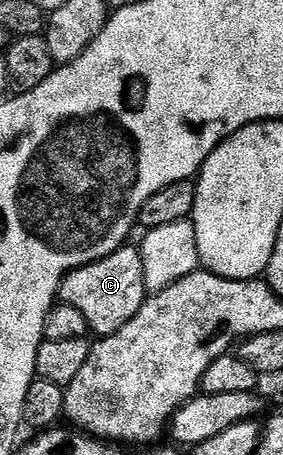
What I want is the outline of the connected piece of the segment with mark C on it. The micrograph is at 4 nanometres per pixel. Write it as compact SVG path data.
M132 245L122 246L108 257L71 271L64 277L58 296L59 302L74 305L86 317L88 330L96 337L118 333L142 309L145 298L142 257Z

